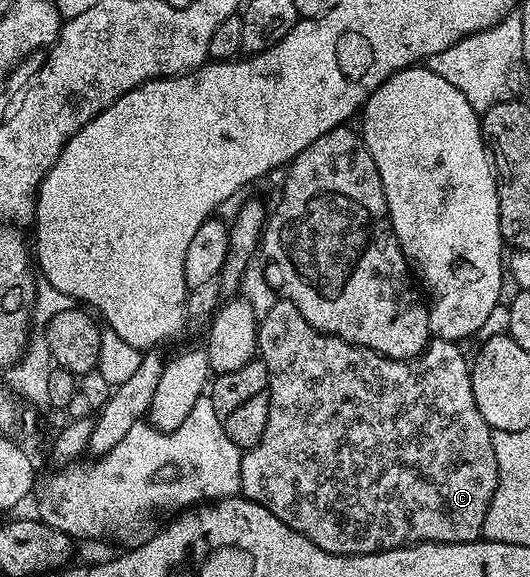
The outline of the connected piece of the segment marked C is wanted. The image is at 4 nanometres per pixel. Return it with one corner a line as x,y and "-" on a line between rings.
279,299
273,305
273,309
269,309
269,313
265,313
259,319
259,350
257,355
263,361
265,369
268,370
268,421
265,424
265,431
255,447
243,451
243,460
241,461
242,498
251,499
255,503
265,505
265,509
269,509
269,513
273,513
273,517
285,521
285,525
289,525
297,533
309,537
309,541
313,541
313,545
317,545
322,551
328,551
334,555
372,555
378,551
392,551
398,547
412,547
414,543
476,542
483,534
485,513
489,513
493,493
499,484
499,474
497,473
497,457
493,453
493,441
491,440
493,429
487,424
485,417
481,417
481,413
477,409
477,401
473,397
473,385
471,384
471,363
468,356
467,359
463,356
463,351
459,347
462,346
458,342
432,338
428,342
427,348
415,359
386,359
381,353
370,351
364,347
354,347
353,344
345,342
344,339
339,339
336,335
326,335
317,329
313,329
313,325
309,325
309,321
305,321
305,317
301,317
301,309
297,309
297,305
293,305
288,299

